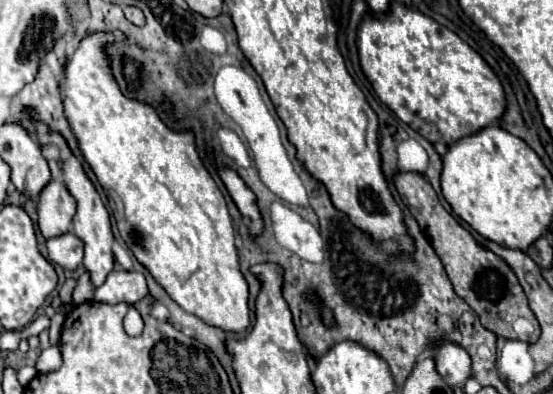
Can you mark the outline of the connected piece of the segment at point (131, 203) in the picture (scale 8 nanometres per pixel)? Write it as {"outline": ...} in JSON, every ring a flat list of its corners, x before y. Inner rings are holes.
{"outline":[[120,31,112,35,94,33,84,37,64,71,64,113,78,139,82,157,92,167,96,179,100,181,108,197,120,237,134,253,134,257,152,273,156,283,186,313,196,315,206,325,220,327,226,333,244,333,250,325,248,283,240,271,238,251,234,245,234,227,226,199,214,183,214,179,210,177,210,173,206,171,206,167,202,165,196,151,194,135,176,133,168,129,160,121,154,107,122,95,102,55,106,43,120,39,124,39]]}

